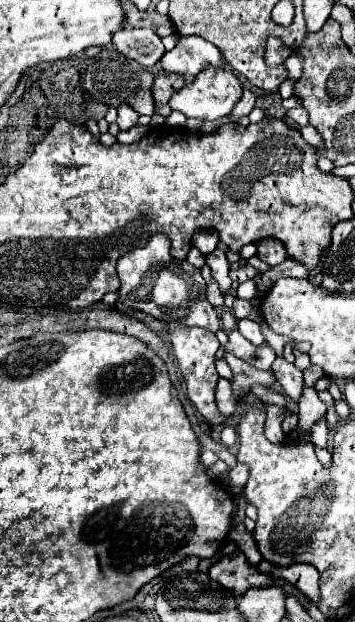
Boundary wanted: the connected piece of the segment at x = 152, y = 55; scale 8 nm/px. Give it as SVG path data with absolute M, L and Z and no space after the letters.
M121 28L113 36L113 44L121 54L143 66L157 64L165 54L161 38L147 28Z

